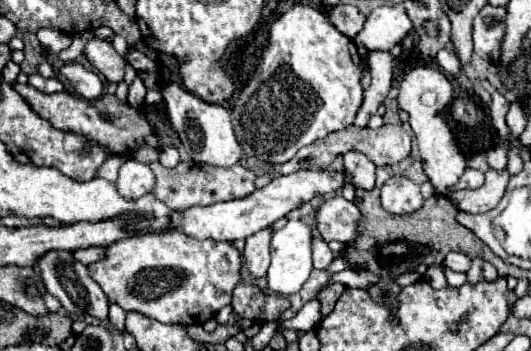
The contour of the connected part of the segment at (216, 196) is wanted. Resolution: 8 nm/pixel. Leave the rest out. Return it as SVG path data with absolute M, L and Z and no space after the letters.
M158 161L150 163L150 169L156 177L154 189L150 191L158 201L162 201L164 205L168 205L170 209L188 209L194 205L212 205L218 201L230 201L230 199L240 199L250 195L252 191L256 191L254 187L254 179L256 175L242 167L242 165L232 165L232 167L212 167L212 165L202 165L196 161L180 161L176 167L168 169L164 165L160 165Z

